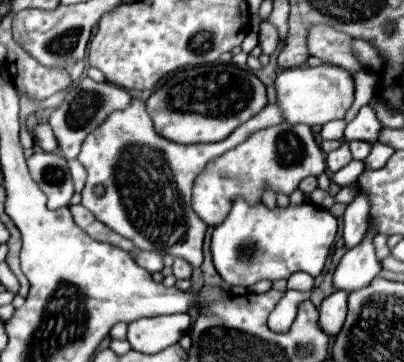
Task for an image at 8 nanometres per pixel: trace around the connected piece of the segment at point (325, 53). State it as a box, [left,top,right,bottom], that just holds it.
[307,26,363,72]

